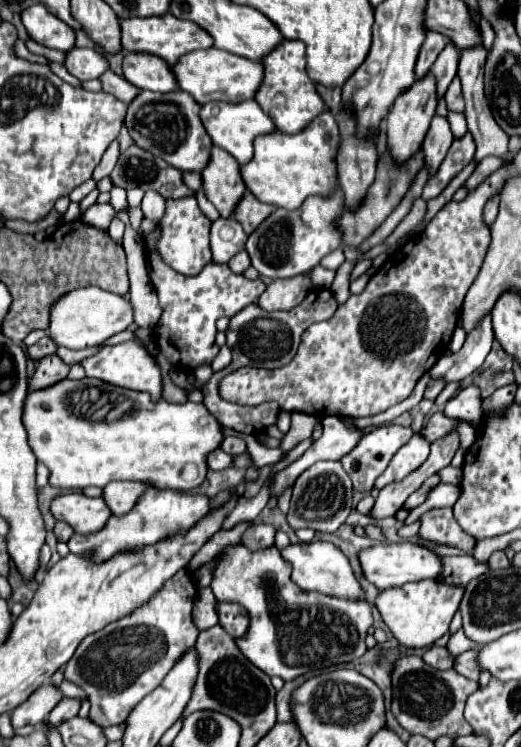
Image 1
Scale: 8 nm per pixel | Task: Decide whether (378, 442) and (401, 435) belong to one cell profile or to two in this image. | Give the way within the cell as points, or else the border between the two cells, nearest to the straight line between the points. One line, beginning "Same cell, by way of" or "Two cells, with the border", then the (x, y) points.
Same cell, by way of (389, 440)

